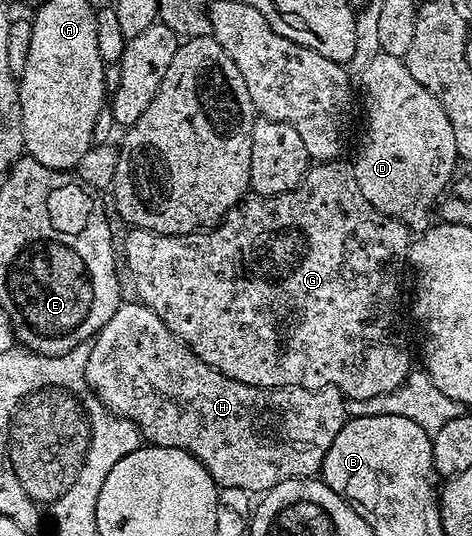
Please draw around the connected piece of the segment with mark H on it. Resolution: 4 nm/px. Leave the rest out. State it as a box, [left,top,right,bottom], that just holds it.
[86,299,346,495]

